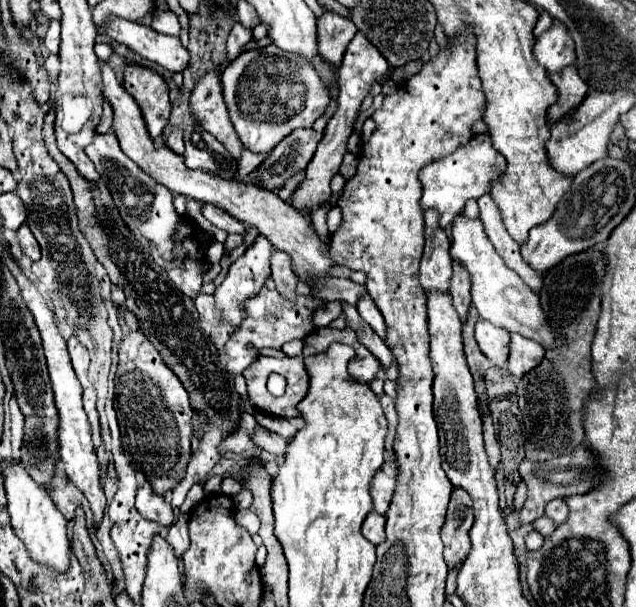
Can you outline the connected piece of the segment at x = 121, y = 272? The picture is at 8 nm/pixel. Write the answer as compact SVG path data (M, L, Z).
M54 111L46 115L42 135L46 139L50 155L68 177L70 187L74 191L80 231L88 239L98 261L108 271L110 281L124 289L126 307L138 317L140 327L144 335L148 337L148 341L156 347L164 363L182 381L184 389L190 395L192 409L204 413L214 425L218 425L222 429L222 435L236 431L238 419L240 419L240 411L238 411L240 395L234 389L234 377L230 381L226 365L220 359L218 349L214 347L214 343L210 341L210 335L200 325L200 317L194 307L194 301L186 297L182 291L178 291L178 287L170 281L170 277L166 275L162 267L156 267L154 259L150 257L150 251L146 251L146 243L142 243L142 237L136 233L130 233L130 229L124 225L112 201L108 187L102 181L90 183L84 177L80 177L80 173L70 163L70 159L60 153L60 149L56 147L56 137L54 137Z

